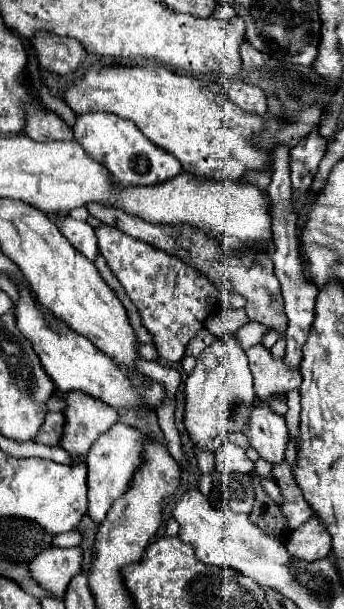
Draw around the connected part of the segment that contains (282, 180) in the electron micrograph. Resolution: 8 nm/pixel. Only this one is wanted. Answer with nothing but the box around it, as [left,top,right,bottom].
[268,145,318,369]

